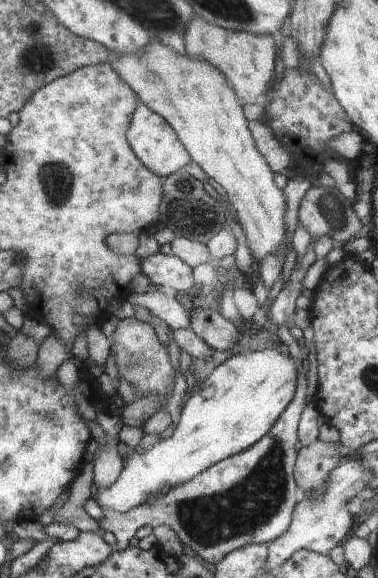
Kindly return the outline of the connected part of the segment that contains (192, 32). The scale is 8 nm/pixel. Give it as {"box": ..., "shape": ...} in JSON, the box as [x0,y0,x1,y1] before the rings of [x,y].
{"box":[184,16,275,104],"shape":[[[197,16],[189,20],[185,28],[184,43],[187,45],[186,54],[197,56],[197,60],[207,60],[224,73],[228,84],[240,97],[241,104],[255,104],[259,102],[259,96],[265,96],[275,68],[275,42],[271,35],[255,36],[251,32],[231,32]]]}

